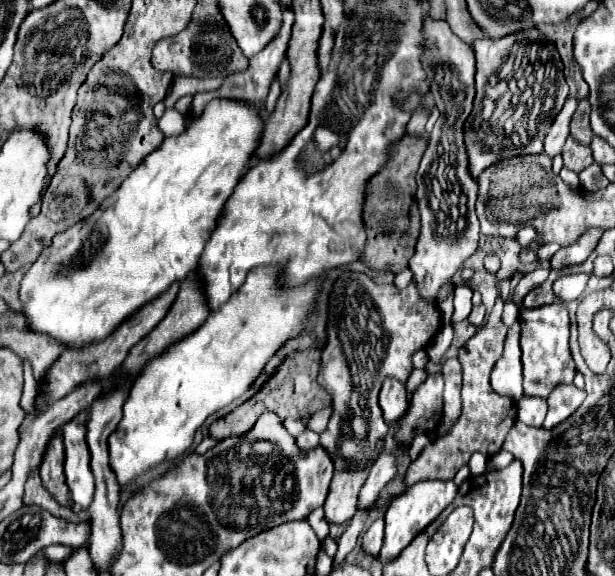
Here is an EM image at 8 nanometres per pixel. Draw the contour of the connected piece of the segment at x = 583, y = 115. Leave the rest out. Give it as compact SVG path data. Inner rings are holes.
M584 99L584 101L580 101L580 105L570 121L570 135L576 137L576 141L580 141L582 145L590 145L590 141L594 137L588 115L590 115L590 103Z

